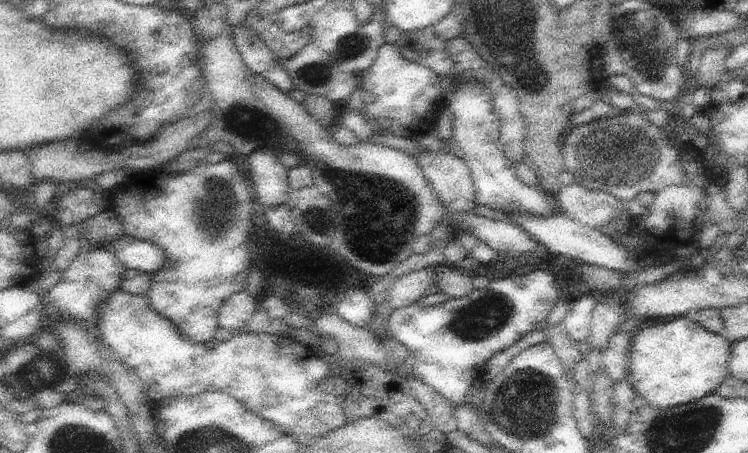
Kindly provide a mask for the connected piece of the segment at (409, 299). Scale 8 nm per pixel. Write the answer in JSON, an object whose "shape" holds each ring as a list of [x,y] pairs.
{"shape":[[[435,268],[420,269],[402,275],[390,289],[390,306],[396,310],[417,303],[434,290],[435,280]]]}

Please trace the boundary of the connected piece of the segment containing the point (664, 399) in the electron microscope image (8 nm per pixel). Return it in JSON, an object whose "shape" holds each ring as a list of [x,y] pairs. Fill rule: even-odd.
{"shape":[[[686,315],[672,317],[663,323],[658,321],[640,325],[635,330],[631,346],[629,380],[634,385],[638,397],[652,406],[667,409],[693,403],[707,394],[717,392],[720,384],[729,375],[732,347],[727,336],[710,332],[698,322],[688,320]]]}

